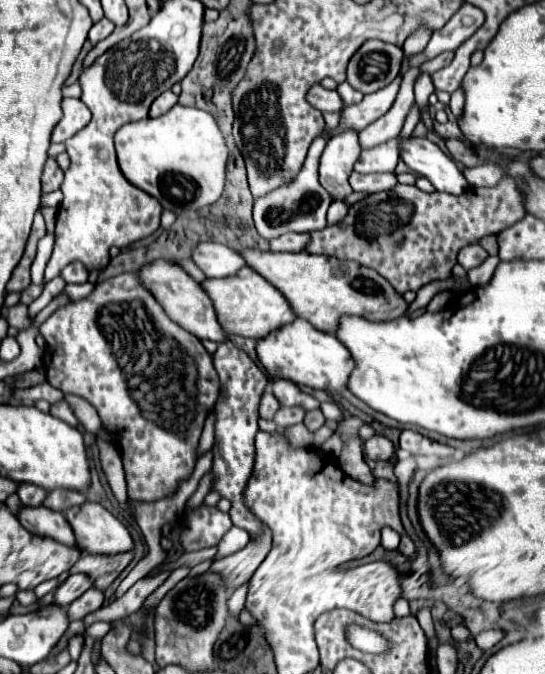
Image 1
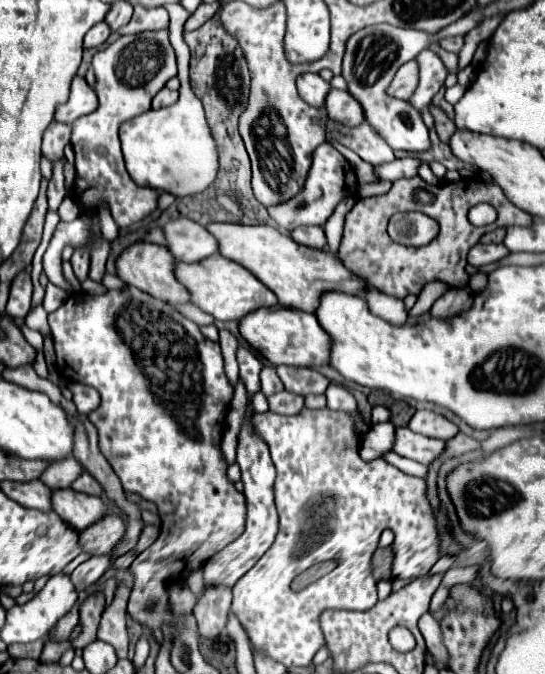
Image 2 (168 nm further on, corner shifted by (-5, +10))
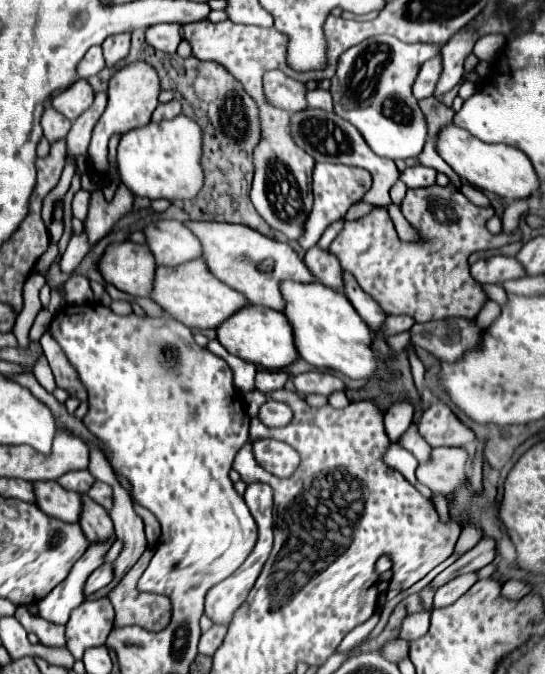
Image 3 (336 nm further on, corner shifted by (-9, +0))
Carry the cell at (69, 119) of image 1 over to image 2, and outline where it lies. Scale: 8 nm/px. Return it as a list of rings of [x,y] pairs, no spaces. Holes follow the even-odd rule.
[[[75,76],[71,84],[71,94],[65,104],[59,104],[55,110],[55,120],[71,124],[79,116],[91,114],[97,108],[97,94],[95,90],[85,82],[85,78]]]

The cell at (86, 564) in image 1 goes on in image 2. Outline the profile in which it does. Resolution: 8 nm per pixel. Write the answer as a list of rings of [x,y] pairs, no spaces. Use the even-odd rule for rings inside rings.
[[[117,514],[103,516],[99,524],[93,524],[91,528],[79,532],[79,544],[91,556],[109,554],[113,544],[123,536],[123,532],[125,532],[125,524]]]

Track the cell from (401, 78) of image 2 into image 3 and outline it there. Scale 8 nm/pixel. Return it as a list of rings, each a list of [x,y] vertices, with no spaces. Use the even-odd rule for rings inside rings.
[[[431,58],[429,62],[425,62],[421,66],[421,70],[419,70],[419,74],[417,74],[415,82],[413,82],[413,88],[411,88],[413,90],[413,96],[417,100],[431,96],[431,90],[435,88],[435,82],[439,78],[439,70],[441,70],[439,58]]]

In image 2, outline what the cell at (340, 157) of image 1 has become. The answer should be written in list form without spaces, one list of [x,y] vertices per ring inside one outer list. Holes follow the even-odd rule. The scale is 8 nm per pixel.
[[[331,88],[331,92],[327,94],[325,110],[333,120],[339,120],[347,126],[357,126],[365,120],[363,110],[359,108],[359,102],[347,90]]]

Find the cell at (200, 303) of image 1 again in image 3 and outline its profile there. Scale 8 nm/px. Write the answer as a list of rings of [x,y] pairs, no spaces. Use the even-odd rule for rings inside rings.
[[[111,244],[99,262],[103,278],[131,296],[149,296],[155,282],[155,258],[147,246]]]

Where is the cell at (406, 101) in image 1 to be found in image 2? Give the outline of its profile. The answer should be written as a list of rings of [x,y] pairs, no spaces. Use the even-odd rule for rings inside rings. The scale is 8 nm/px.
[[[423,50],[417,56],[417,62],[419,62],[419,86],[413,92],[413,96],[409,98],[409,102],[417,110],[423,110],[425,106],[431,104],[431,98],[445,84],[445,78],[449,76],[449,70],[439,60],[439,56],[435,56],[435,52],[431,52],[431,50]]]

